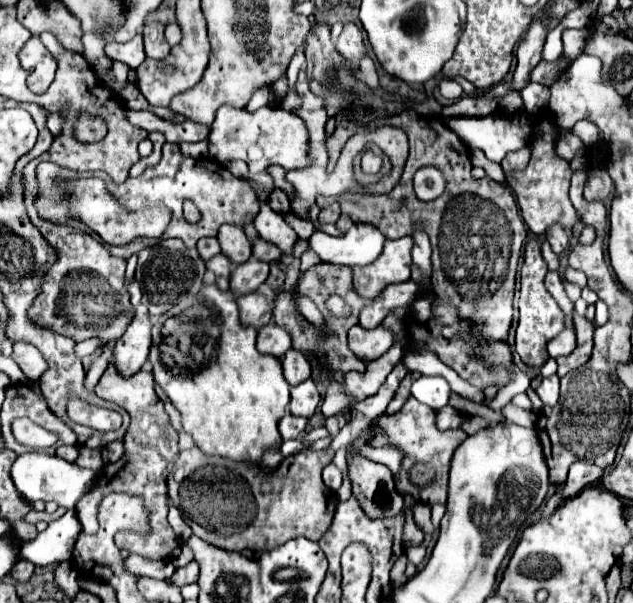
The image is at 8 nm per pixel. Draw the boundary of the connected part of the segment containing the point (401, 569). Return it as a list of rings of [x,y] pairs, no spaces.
[[[401,555],[401,557],[395,561],[393,569],[391,569],[391,581],[393,581],[395,587],[397,587],[397,585],[403,585],[403,583],[407,581],[407,577],[405,577],[405,565],[407,565],[407,557]]]

